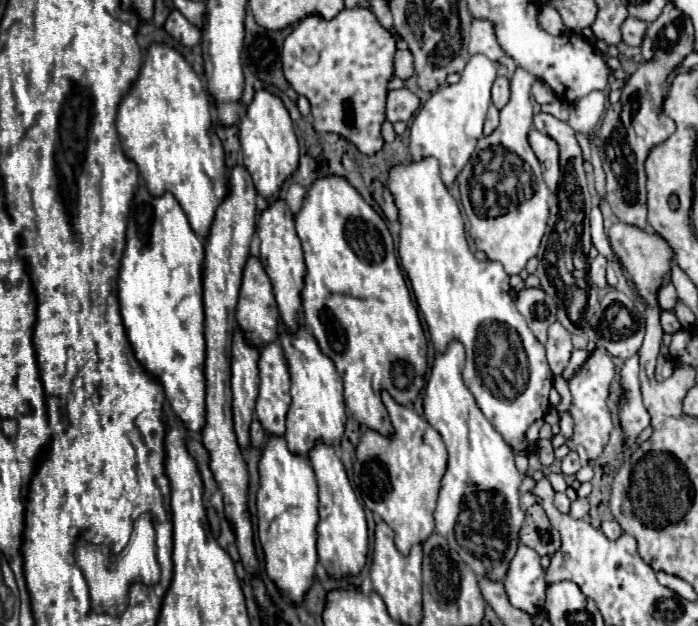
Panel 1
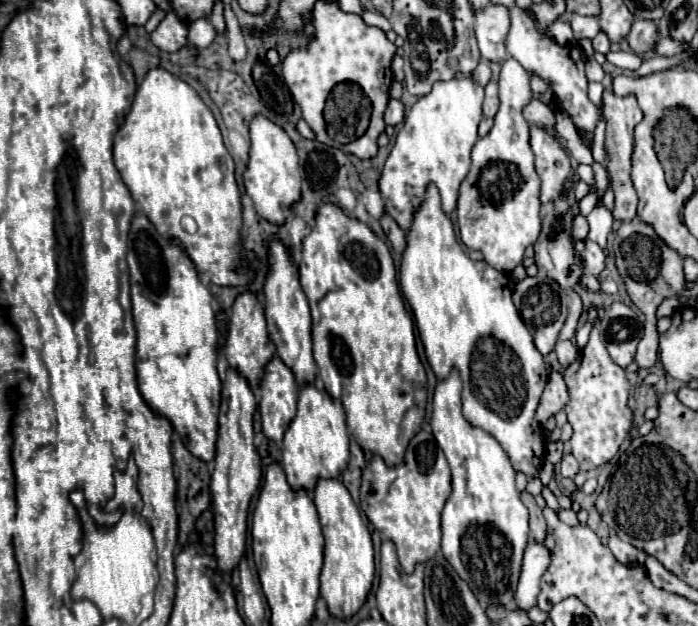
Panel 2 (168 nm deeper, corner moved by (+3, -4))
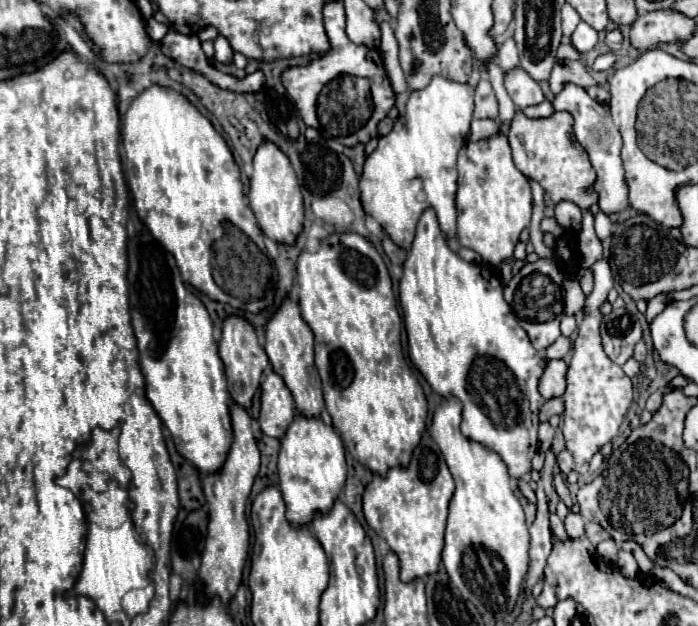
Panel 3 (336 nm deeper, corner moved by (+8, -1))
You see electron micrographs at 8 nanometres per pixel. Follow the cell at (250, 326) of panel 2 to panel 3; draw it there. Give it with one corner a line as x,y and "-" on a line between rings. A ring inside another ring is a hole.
238,316
226,318
224,328
222,328
222,340
220,340
218,348
220,348
220,358
224,362
226,376
228,376
228,392
230,392
232,400
238,406
248,410
250,404
252,404
252,396
254,396
254,392
260,386
262,370
270,364
268,356
266,356
264,348
258,344
254,328
244,318
238,318

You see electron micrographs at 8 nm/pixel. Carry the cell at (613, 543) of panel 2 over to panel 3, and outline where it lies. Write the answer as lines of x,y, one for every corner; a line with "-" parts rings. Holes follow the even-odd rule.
620,550
616,566
618,566
618,570
620,570
626,578
636,578
638,572
640,572
640,568
638,568
638,564
636,564
636,560
634,560
634,556
632,556
630,552
622,552
622,550

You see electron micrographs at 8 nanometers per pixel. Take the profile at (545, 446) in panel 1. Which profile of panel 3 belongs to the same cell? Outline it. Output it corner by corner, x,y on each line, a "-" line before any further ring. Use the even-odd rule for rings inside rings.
550,514
550,528
552,530
553,535
559,540
566,540
568,535
566,533
564,523
560,520
557,514

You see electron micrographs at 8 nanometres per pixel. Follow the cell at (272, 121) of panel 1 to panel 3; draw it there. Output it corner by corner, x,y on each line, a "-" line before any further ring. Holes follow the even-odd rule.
264,142
254,156
254,174
250,180
248,192
250,208
262,228
262,232
280,244
294,244
298,234
302,232
304,208
302,208
302,192
294,168
286,154
272,142

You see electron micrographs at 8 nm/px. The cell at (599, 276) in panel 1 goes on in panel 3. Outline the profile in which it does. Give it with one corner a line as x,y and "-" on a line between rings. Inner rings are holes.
584,212
582,216
582,222
576,230
576,242
584,268
590,268
596,260
602,258
602,242
594,232
594,216
590,212

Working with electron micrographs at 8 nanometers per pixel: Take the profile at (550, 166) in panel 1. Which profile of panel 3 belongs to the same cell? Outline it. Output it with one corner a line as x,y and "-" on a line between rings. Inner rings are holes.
518,110
512,119
508,142
516,168
538,180
554,204
568,200
578,208
588,210
598,202
596,192
586,192
586,188
596,182
596,170
592,168
586,150
576,142
572,122
574,118
570,112
554,112
548,118
530,119

